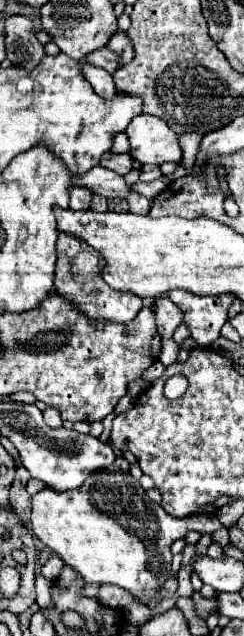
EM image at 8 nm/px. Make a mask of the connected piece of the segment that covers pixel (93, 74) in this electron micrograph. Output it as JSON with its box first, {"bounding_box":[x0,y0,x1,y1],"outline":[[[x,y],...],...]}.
{"bounding_box":[83,61,117,101],"outline":[[[83,61],[83,75],[85,75],[85,79],[93,85],[95,93],[97,93],[99,97],[103,97],[105,101],[109,101],[109,99],[113,99],[113,97],[117,95],[115,85],[113,85],[113,77],[111,77],[109,71],[99,69],[99,67],[89,65],[89,63]]]}

